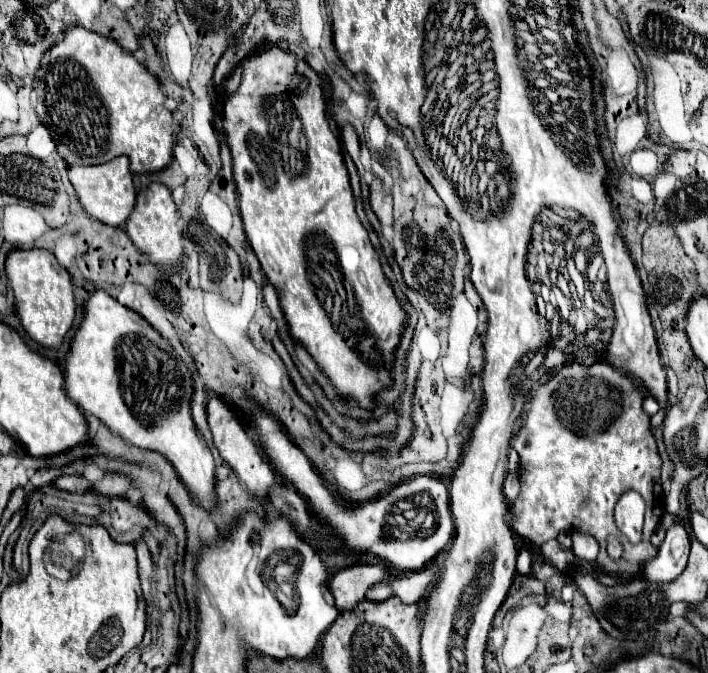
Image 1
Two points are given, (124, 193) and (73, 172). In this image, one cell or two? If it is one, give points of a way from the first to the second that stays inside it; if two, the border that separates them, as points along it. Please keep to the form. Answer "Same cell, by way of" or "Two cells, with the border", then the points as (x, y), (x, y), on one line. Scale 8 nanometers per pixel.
Same cell, by way of (123, 200)

